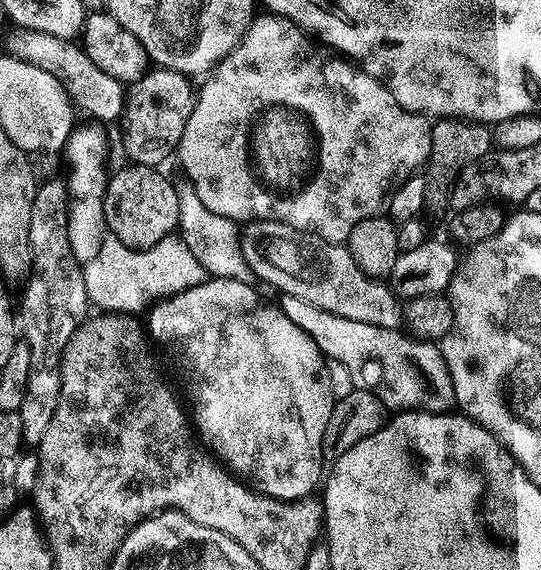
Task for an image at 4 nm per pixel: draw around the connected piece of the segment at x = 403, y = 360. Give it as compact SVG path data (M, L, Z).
M281 295L279 299L278 307L286 314L286 318L290 318L290 322L298 326L298 330L310 334L310 338L325 358L344 367L345 374L352 379L351 387L373 392L382 401L385 409L450 412L456 408L452 379L435 343L415 338L395 328L374 326L370 322L354 322L354 318L342 318L342 314L330 314L326 310L318 310L318 306L302 302L302 298Z

